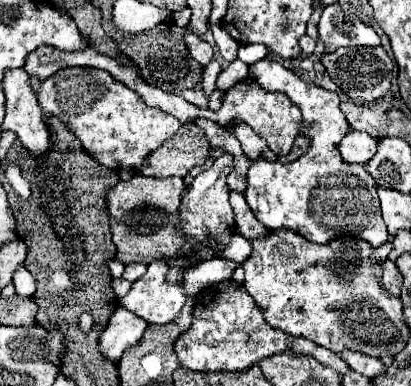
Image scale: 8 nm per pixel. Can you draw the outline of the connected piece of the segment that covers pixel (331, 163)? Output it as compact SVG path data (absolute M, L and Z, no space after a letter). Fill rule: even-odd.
M270 60L252 64L248 76L264 90L286 92L294 104L300 106L306 128L304 134L312 138L308 152L292 164L270 162L264 156L258 156L252 162L246 176L248 188L244 196L256 220L268 230L292 228L294 232L318 244L324 244L338 234L362 236L374 246L384 244L388 240L388 230L378 212L376 182L362 164L346 164L340 156L338 145L348 133L349 124L338 106L338 96L320 86L302 82L294 72Z

